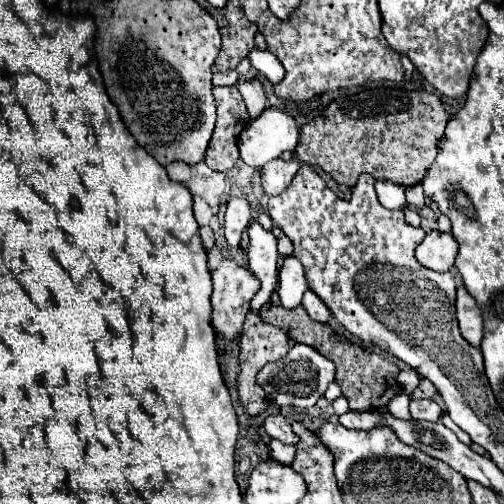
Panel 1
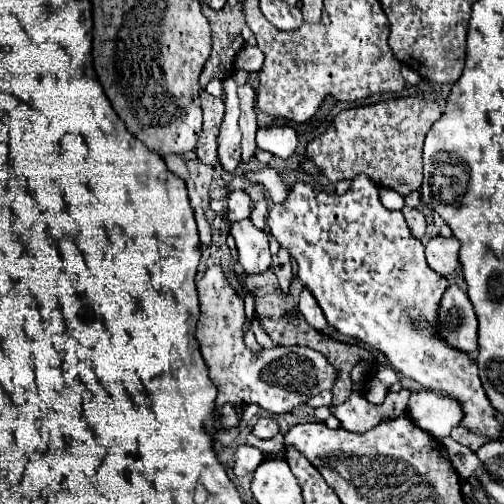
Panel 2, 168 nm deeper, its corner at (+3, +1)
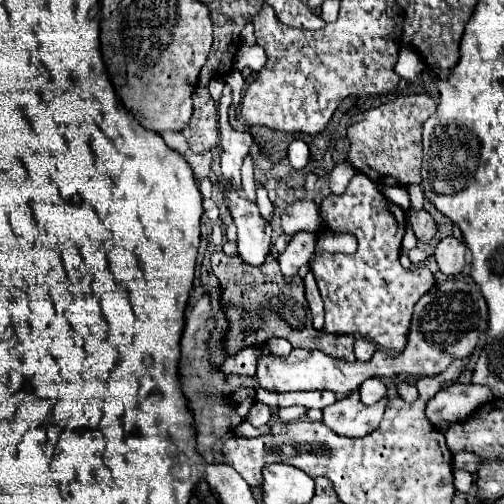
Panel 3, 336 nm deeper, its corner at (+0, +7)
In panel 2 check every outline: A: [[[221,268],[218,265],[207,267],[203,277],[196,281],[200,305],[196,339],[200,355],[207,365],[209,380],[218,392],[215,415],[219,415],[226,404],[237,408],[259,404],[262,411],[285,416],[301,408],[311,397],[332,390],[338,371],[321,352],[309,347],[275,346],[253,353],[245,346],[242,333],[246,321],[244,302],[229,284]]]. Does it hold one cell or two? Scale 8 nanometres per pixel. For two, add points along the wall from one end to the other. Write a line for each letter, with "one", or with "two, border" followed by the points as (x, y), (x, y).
A: one

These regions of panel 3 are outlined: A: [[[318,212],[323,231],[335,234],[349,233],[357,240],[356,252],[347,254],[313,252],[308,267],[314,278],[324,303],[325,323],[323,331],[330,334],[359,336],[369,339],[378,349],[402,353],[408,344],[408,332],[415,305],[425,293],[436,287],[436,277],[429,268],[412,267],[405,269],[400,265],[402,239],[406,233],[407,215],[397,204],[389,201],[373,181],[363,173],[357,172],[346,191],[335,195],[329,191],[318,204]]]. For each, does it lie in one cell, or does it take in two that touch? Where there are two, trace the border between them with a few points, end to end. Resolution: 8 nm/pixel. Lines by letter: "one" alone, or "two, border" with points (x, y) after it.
A: one

